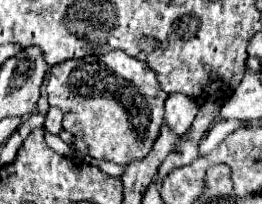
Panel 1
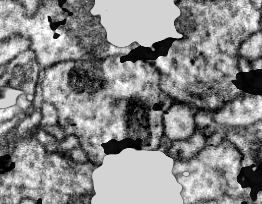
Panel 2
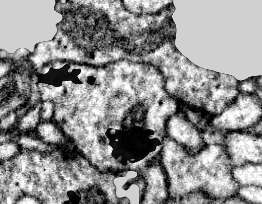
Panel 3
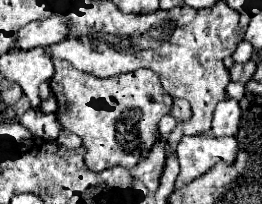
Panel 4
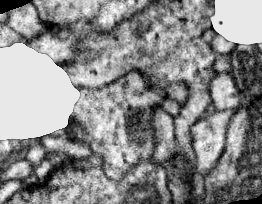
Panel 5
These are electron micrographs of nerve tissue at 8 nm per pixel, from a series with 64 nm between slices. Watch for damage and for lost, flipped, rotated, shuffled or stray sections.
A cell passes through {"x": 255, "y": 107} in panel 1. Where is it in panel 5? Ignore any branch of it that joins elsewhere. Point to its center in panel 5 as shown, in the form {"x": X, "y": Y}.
{"x": 225, "y": 93}

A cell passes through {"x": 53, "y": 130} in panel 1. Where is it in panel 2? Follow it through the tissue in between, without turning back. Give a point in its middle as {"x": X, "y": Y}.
{"x": 50, "y": 118}

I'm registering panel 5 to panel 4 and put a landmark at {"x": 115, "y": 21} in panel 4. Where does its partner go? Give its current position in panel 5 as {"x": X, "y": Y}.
{"x": 90, "y": 30}

